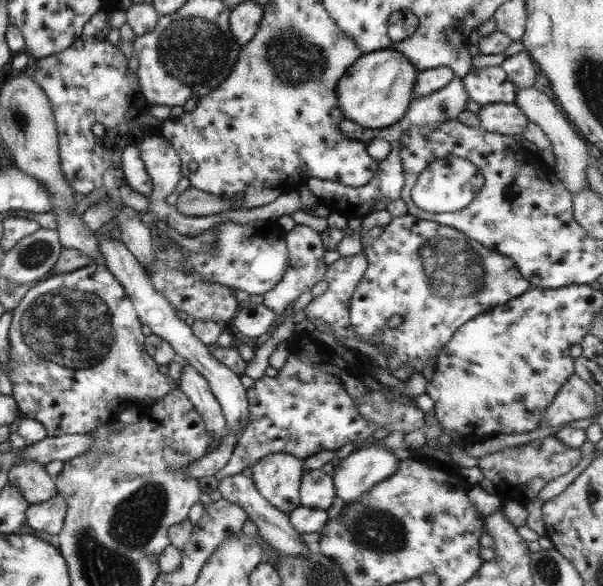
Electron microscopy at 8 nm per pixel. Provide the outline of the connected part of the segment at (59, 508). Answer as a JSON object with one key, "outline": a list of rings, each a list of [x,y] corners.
{"outline":[[[58,495],[50,500],[29,505],[25,512],[26,526],[34,531],[44,531],[48,535],[56,535],[66,515],[66,504]]]}

